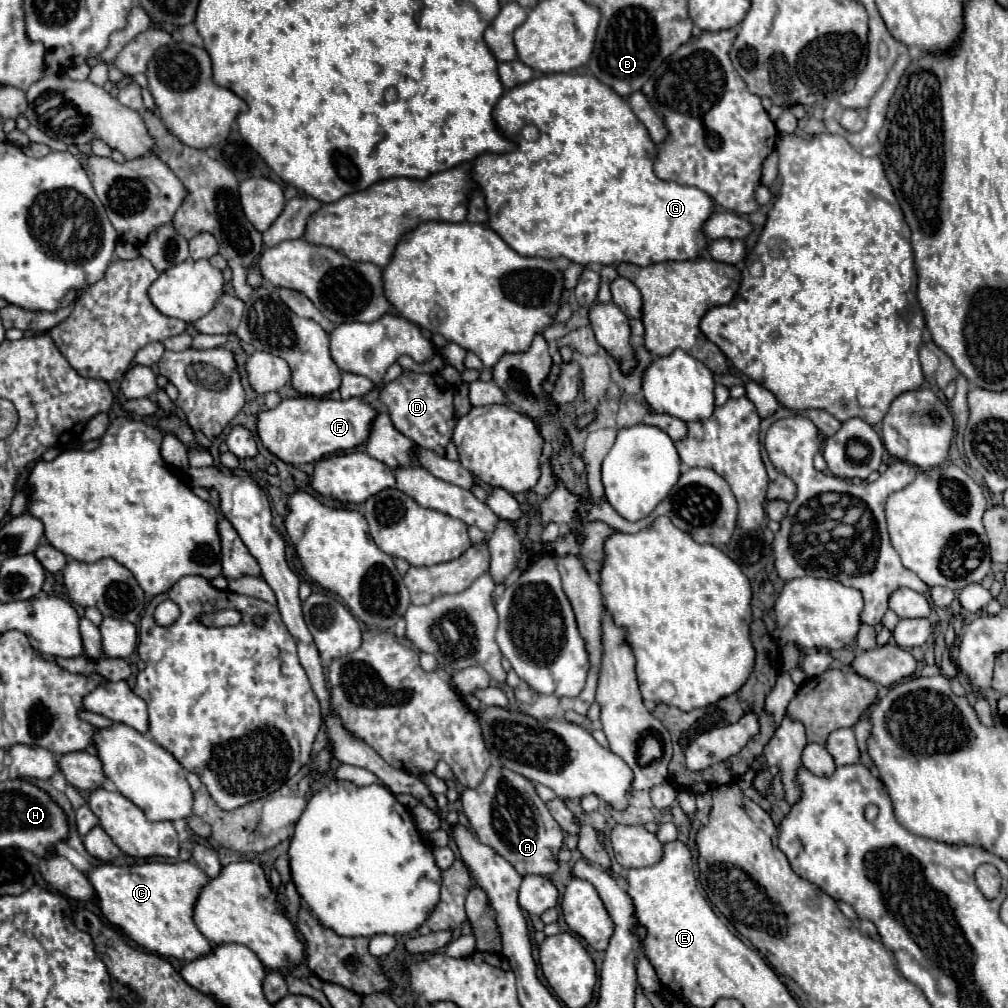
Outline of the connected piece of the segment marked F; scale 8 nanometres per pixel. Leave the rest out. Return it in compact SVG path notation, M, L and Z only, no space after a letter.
M299 396L299 398L283 400L273 410L261 412L257 420L257 432L263 446L283 462L307 464L307 462L317 462L327 454L345 452L363 444L369 438L371 424L377 418L377 414L379 410L375 408L375 404L363 398L319 400L313 396Z

